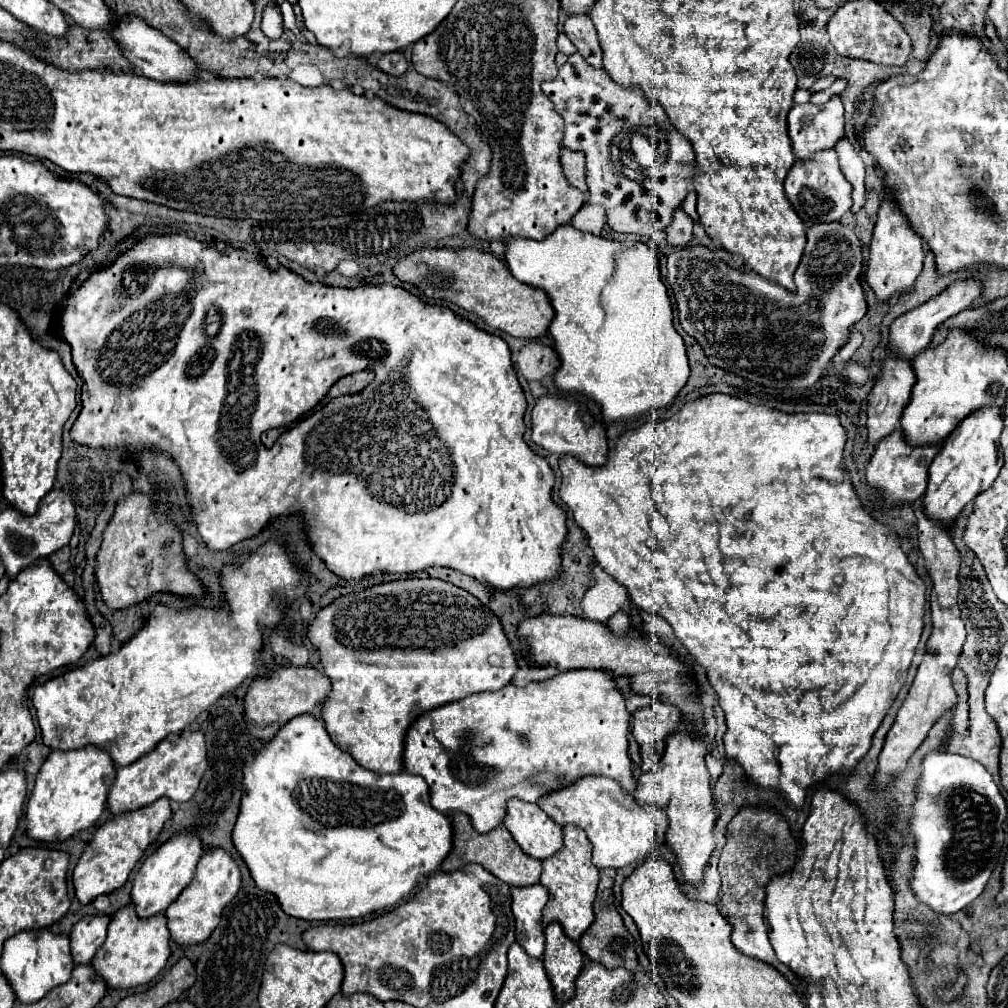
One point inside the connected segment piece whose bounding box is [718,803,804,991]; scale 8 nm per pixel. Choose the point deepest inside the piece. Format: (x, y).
(759, 844)

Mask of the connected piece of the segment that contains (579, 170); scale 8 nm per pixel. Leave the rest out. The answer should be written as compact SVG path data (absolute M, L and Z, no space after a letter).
M562 147L560 163L562 163L562 169L564 169L568 183L586 193L588 187L586 187L586 181L584 181L584 153L570 151L570 149Z

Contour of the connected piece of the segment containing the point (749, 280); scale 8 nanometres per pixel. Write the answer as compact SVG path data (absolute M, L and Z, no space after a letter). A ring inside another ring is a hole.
M818 223L808 231L808 243L794 275L794 293L756 273L734 271L712 251L700 245L672 251L668 255L666 279L676 297L682 329L700 343L704 355L716 367L764 387L798 389L814 385L824 375L832 357L848 341L852 325L866 315L868 303L860 283L862 263L862 247L850 227L844 227L842 223Z

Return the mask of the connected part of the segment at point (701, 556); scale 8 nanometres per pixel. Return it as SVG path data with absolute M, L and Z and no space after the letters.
M712 393L712 395L706 395L706 397L700 397L696 401L686 403L678 413L674 413L666 421L647 421L642 426L632 429L632 431L626 431L620 437L616 437L612 441L612 453L608 453L608 461L602 467L590 467L586 463L578 461L572 455L562 455L560 457L560 471L562 471L560 499L570 507L572 515L574 515L574 521L588 535L588 545L594 551L594 559L598 561L598 565L626 589L628 597L638 605L638 608L646 611L646 613L654 613L664 617L672 625L672 629L674 629L676 637L682 641L682 645L690 651L690 655L706 669L708 681L716 689L718 699L720 699L720 707L724 709L724 715L726 715L726 725L728 725L728 731L724 735L726 755L730 759L738 761L744 767L750 783L754 783L758 787L764 787L764 789L774 789L775 792L783 796L794 807L802 807L804 805L808 787L812 783L824 779L828 773L834 773L834 771L848 773L868 753L868 749L872 745L874 731L882 723L884 715L888 713L888 709L894 703L900 687L906 681L906 673L908 673L910 661L914 657L914 649L916 649L916 645L920 641L920 635L922 635L922 629L924 629L924 603L926 603L924 593L926 593L926 583L918 577L914 565L908 561L906 553L900 549L898 533L892 527L876 521L864 509L860 497L856 495L856 491L852 487L852 481L846 477L846 473L844 473L844 469L840 465L842 463L842 455L844 455L844 445L846 445L846 429L840 425L840 419L836 415L826 415L826 413L782 413L782 411L774 411L774 409L770 409L766 405L754 405L754 403L748 403L744 399L724 395L724 393Z

